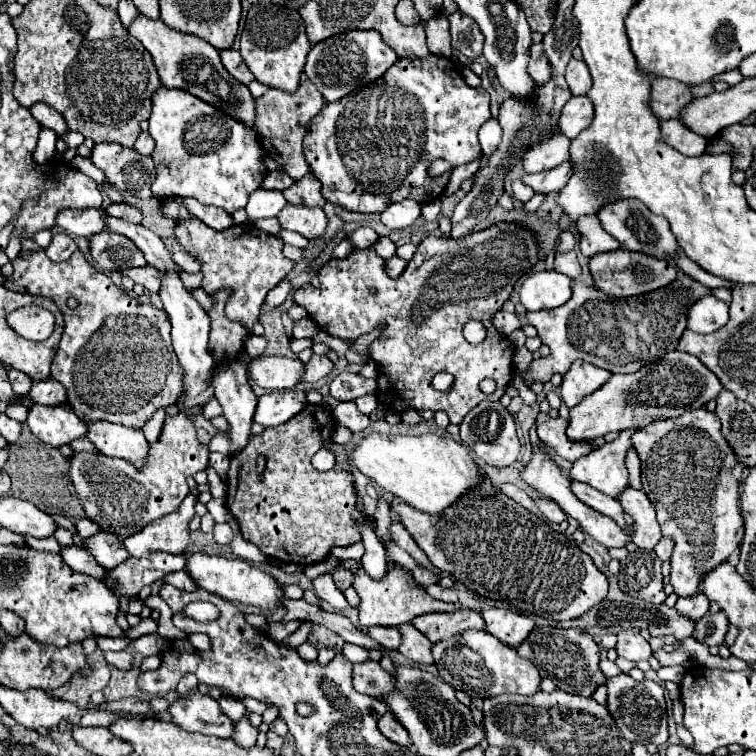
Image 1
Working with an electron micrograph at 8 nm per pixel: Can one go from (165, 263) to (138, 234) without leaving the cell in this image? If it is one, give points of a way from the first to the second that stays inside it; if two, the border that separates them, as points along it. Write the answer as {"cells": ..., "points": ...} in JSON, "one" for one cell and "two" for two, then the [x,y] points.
{"cells":"one","points":[[152,244]]}

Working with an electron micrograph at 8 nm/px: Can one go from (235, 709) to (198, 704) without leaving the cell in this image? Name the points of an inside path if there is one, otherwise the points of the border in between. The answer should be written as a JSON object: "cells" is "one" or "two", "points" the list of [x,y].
{"cells":"two","points":[[218,700],[220,707],[223,709],[223,712],[226,712],[228,714],[228,717],[231,717],[235,722]]}

